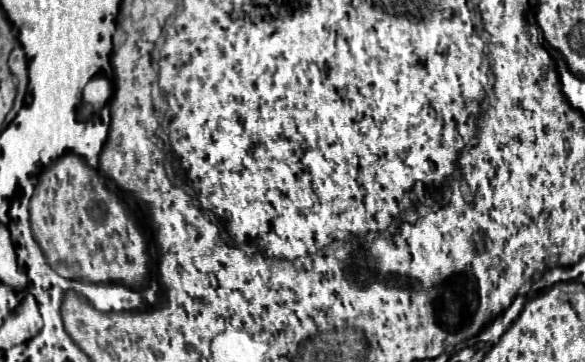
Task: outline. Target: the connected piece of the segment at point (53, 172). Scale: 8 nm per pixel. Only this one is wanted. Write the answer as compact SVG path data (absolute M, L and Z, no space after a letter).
M64 155L40 173L36 191L30 199L30 229L36 243L42 247L46 263L64 279L82 283L120 283L136 291L148 283L148 251L140 225L118 193L106 189L102 177L84 157Z

